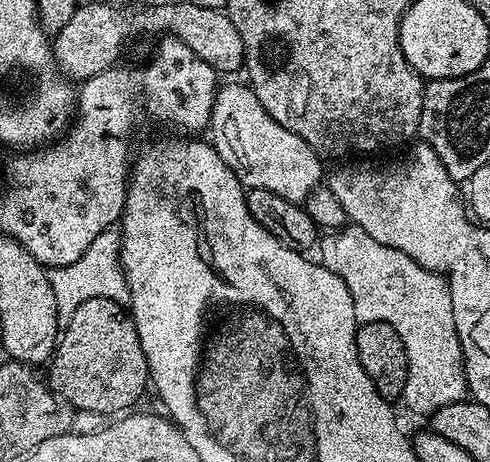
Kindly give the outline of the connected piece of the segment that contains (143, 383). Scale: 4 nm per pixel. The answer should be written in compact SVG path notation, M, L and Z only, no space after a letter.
M92 298L91 300L83 300L83 304L79 304L79 308L75 308L75 312L64 323L63 329L60 331L57 340L57 349L53 351L51 361L48 363L47 369L47 385L54 394L63 402L69 403L74 411L85 414L113 414L109 416L121 416L126 412L132 411L133 406L145 394L145 389L150 389L151 383L149 380L149 369L147 368L147 360L143 356L143 348L139 344L139 332L137 326L134 324L130 311L124 305L115 300L107 300L106 298Z

